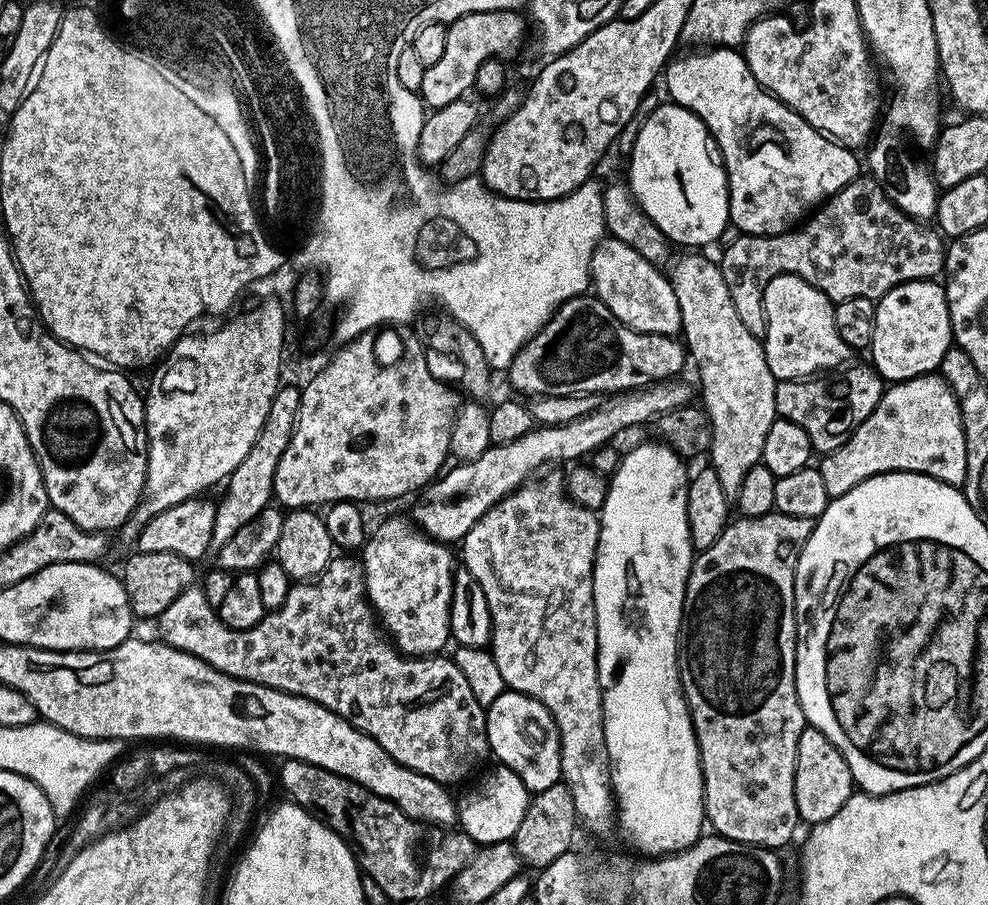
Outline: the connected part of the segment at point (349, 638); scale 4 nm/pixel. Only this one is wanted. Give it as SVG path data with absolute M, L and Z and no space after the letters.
M333 555L332 561L328 563L326 570L320 573L319 576L307 582L293 583L291 590L286 594L286 602L282 602L282 606L276 612L270 612L263 616L253 628L234 630L230 626L226 626L220 621L219 611L212 608L210 602L206 602L206 594L203 587L200 586L187 588L185 592L178 594L178 598L174 598L174 602L170 602L170 606L166 606L166 610L158 617L159 624L159 639L163 643L168 644L172 648L182 650L186 654L194 654L194 658L214 666L214 670L218 670L230 678L254 682L279 692L313 700L315 704L322 705L326 710L330 710L334 714L341 716L346 722L350 722L350 726L354 726L358 731L365 732L370 738L374 738L374 742L378 742L378 746L382 746L382 750L386 750L386 754L393 756L402 766L406 766L418 774L426 774L426 778L434 778L434 782L445 786L453 786L452 784L458 783L459 780L466 779L484 759L489 759L488 718L485 705L480 704L478 698L474 698L470 685L466 682L466 677L463 676L462 670L458 670L455 659L448 657L447 660L447 655L444 654L433 654L419 658L405 656L392 643L391 639L385 638L382 635L381 629L378 627L378 617L372 611L371 604L368 603L366 582L364 581L364 565L355 555Z

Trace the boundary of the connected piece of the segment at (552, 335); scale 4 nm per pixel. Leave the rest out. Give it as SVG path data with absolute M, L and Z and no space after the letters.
M585 294L557 308L542 330L524 344L524 349L506 369L506 376L528 398L625 394L679 377L689 360L683 339L634 330L614 318L595 295Z

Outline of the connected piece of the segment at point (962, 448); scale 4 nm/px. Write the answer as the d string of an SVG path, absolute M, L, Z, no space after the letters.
M938 374L915 376L913 380L901 380L885 387L884 397L874 406L870 418L854 430L854 434L838 450L827 453L819 461L822 483L826 485L826 494L835 498L854 490L862 482L884 472L917 472L940 480L944 484L963 485L966 478L966 438L964 423L960 417L960 404L950 386Z

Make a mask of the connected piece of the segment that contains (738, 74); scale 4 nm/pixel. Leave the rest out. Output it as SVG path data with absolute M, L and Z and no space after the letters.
M712 46L707 50L692 50L689 52L692 52L689 56L677 55L668 61L662 73L662 84L664 80L665 86L668 87L667 99L671 103L681 104L683 108L690 110L708 128L709 137L714 141L715 147L718 149L719 159L728 174L728 218L730 224L737 227L741 234L745 236L777 236L787 232L797 227L809 213L819 208L834 193L840 192L850 181L861 175L862 164L861 161L860 164L856 161L857 153L851 148L845 148L843 144L839 144L832 137L825 136L823 132L820 132L814 126L810 126L810 122L806 122L801 118L793 108L788 108L778 97L766 91L754 78L754 74L750 74L750 66L744 60L743 51L723 46Z

